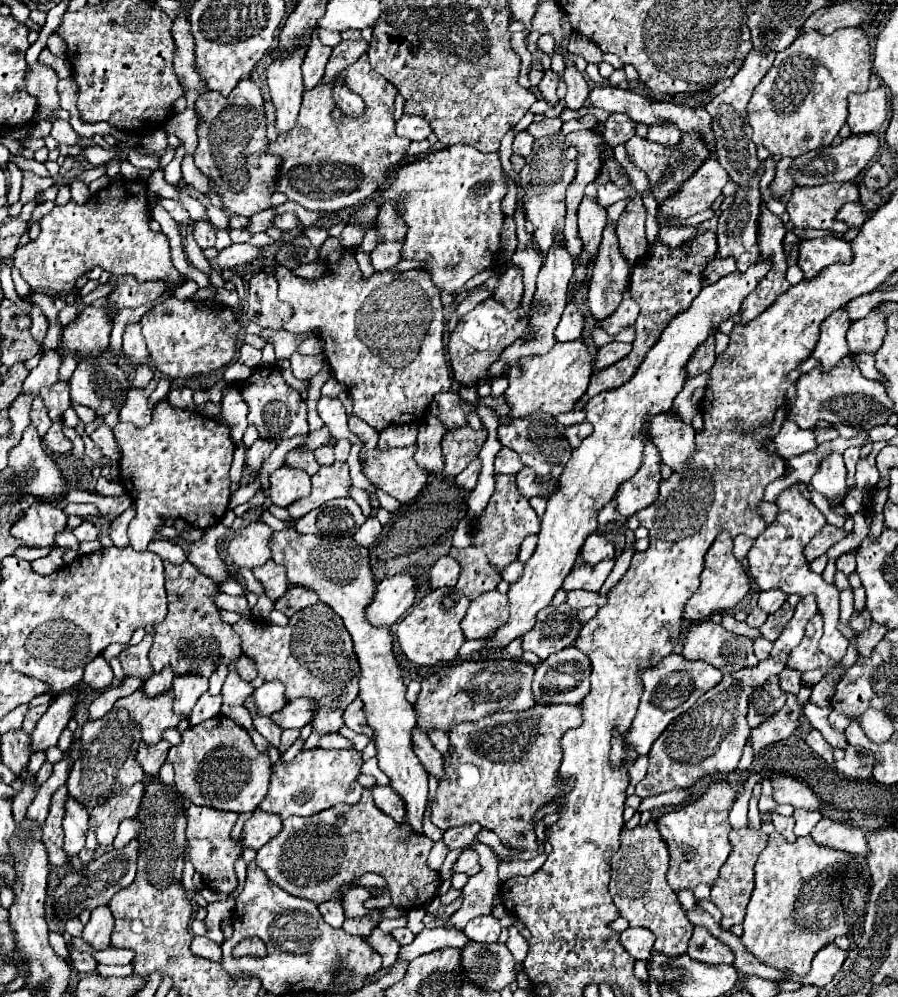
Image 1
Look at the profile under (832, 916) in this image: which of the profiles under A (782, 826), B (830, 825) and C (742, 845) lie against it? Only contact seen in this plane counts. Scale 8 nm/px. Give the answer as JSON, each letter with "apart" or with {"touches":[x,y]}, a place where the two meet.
{"A":{"touches":[785,837]},"B":{"touches":[830,847]},"C":{"touches":[753,879]}}

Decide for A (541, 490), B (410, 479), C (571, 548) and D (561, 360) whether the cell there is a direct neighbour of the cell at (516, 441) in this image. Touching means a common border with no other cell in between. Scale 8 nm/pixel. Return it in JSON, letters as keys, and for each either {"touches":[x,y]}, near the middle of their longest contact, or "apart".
{"A":{"touches":[535,476]},"B":"apart","C":{"touches":[564,467]},"D":{"touches":[532,414]}}

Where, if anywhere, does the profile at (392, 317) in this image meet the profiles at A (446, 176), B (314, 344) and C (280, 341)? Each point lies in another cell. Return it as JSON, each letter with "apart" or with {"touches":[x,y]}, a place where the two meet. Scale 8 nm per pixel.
{"A":{"touches":[431,279]},"B":{"touches":[321,342]},"C":{"touches":[299,334]}}

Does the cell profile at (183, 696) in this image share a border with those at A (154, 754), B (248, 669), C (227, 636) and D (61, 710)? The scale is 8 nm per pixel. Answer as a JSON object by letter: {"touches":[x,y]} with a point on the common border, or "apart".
{"A":"apart","B":"apart","C":{"touches":[192,674]},"D":"apart"}

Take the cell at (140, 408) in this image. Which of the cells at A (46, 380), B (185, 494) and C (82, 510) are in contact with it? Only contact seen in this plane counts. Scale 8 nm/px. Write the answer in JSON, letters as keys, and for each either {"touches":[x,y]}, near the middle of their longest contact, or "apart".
{"A":"apart","B":{"touches":[147,423]},"C":"apart"}

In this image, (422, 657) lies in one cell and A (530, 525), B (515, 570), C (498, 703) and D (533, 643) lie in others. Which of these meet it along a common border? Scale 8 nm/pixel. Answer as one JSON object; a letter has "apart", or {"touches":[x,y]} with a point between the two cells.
{"A":{"touches":[462,593]},"B":"apart","C":{"touches":[442,664]},"D":"apart"}

